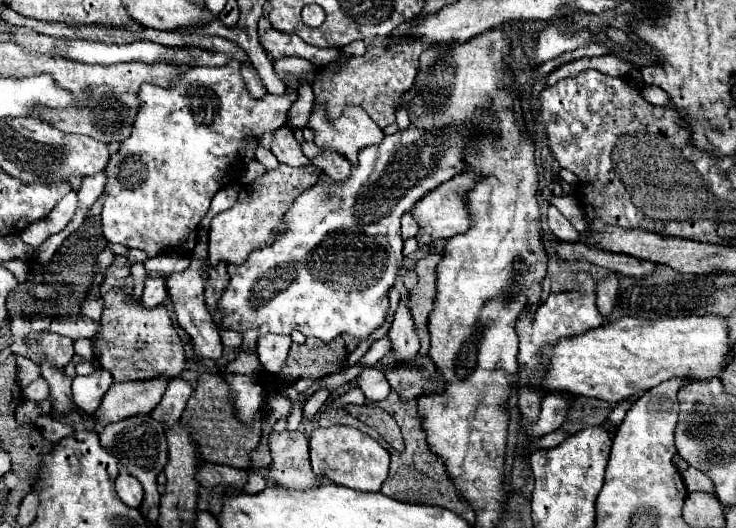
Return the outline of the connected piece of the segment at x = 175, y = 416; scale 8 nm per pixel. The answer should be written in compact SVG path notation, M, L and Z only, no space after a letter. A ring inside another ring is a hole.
M181 377L171 379L161 403L149 415L155 417L165 427L173 427L181 419L181 413L187 405L187 399L191 397L191 391L193 391L191 385L187 381L183 381Z

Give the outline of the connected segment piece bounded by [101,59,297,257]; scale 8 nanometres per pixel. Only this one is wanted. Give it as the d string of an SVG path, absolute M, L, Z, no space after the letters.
M231 59L227 67L189 67L181 75L181 81L171 89L141 87L141 107L133 125L133 133L121 143L119 151L111 155L105 169L107 185L103 189L105 203L101 211L103 237L109 243L141 249L149 257L177 249L191 253L197 243L197 225L207 213L213 195L221 187L240 180L243 172L241 167L244 165L239 159L239 147L243 137L251 135L259 139L267 131L283 127L287 123L287 111L295 99L297 93L281 97L265 95L261 99L251 97L241 77L241 63L235 59Z

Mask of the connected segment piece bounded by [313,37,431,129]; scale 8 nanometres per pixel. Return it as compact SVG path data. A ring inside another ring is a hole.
M385 37L371 39L367 53L363 57L351 57L345 67L333 71L329 65L321 73L319 81L315 81L313 85L315 105L323 107L329 119L337 119L345 107L357 105L363 107L381 129L395 123L395 107L401 101L403 93L407 93L415 81L419 55L431 45L425 45L411 37L403 37L399 43L393 43L389 49L385 49L383 45L385 45Z

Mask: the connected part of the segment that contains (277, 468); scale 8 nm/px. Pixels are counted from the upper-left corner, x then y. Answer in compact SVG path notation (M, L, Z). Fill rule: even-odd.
M269 431L267 439L273 459L271 467L267 469L267 479L271 483L287 489L309 489L319 487L319 483L323 483L323 479L311 471L309 441L303 433Z

